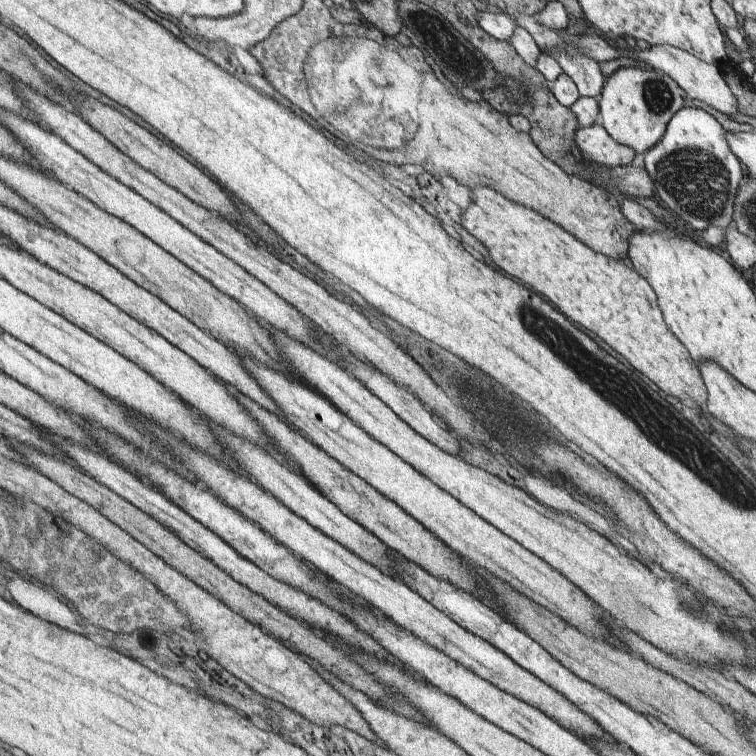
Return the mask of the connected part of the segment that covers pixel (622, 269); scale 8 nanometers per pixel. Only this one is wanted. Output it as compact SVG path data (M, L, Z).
M477 186L477 188L471 189L473 195L475 196L474 200L470 205L468 205L467 209L464 209L464 213L460 216L460 224L462 228L465 228L466 231L474 236L478 241L480 241L486 248L488 248L488 252L490 252L490 256L492 256L492 262L498 266L499 270L502 270L503 273L508 274L511 278L516 278L517 280L522 280L527 286L532 286L534 290L538 292L543 298L552 302L554 306L558 308L562 312L562 315L572 322L576 322L580 328L584 328L584 330L588 330L588 332L592 332L592 334L596 334L600 340L603 340L612 350L615 350L620 356L623 356L628 362L636 369L640 374L646 376L646 378L650 379L660 390L664 391L667 395L674 396L674 398L680 398L680 400L684 400L684 398L688 398L688 400L692 400L692 402L696 402L699 405L699 409L703 409L706 407L708 401L708 394L706 394L706 386L703 382L701 373L699 372L699 368L694 364L694 360L692 360L690 354L688 354L688 350L684 348L684 344L678 341L678 338L668 330L668 326L666 326L666 322L664 322L664 318L662 316L662 312L660 311L660 306L657 302L657 296L654 293L654 290L646 283L646 280L637 274L635 270L632 268L628 268L625 266L622 261L612 260L604 256L604 254L596 253L594 250L591 250L586 244L583 244L578 240L578 238L574 238L572 234L569 234L558 226L557 223L551 222L548 218L544 218L542 214L538 214L537 211L532 210L532 208L522 206L522 204L518 204L518 202L512 202L506 198L504 194L500 194L496 190L492 188L488 188L488 186Z

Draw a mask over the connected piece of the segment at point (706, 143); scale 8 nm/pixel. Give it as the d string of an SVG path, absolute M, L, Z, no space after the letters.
M683 107L668 122L660 142L645 154L644 166L649 178L652 178L656 199L661 200L674 216L700 234L710 226L725 230L733 222L734 202L744 178L744 170L740 160L728 148L726 132L706 110Z

